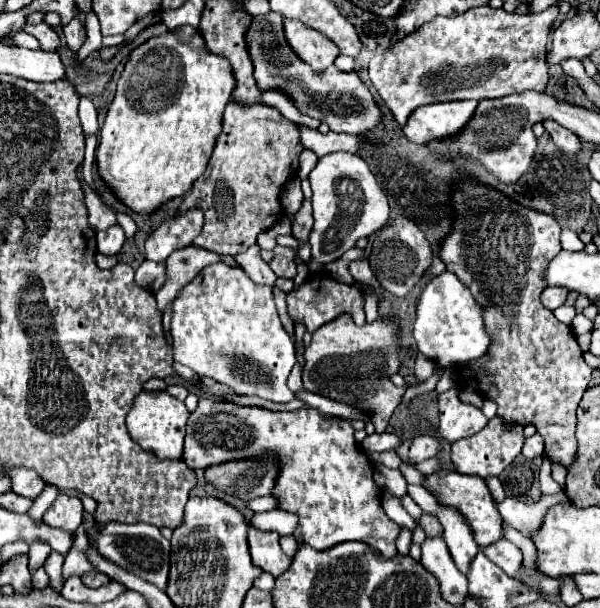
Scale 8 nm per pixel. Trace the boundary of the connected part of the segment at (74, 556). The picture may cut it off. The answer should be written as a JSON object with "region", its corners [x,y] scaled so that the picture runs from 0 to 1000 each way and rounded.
{"region":[[[137,860],[125,875],[123,895],[112,910],[108,929],[105,929],[105,956],[112,956],[118,946],[138,949],[142,942],[158,939],[158,933],[152,933],[152,923],[145,916],[145,903],[150,895],[142,870]]]}

